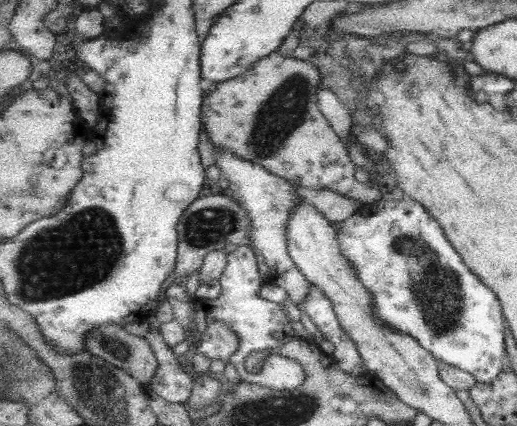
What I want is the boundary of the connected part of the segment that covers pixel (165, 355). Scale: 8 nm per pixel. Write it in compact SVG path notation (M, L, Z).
M161 326L148 329L145 336L159 359L159 369L148 387L170 403L189 401L195 387L191 371L187 371L179 358L174 357L172 346L164 339Z

